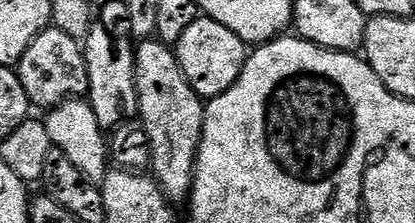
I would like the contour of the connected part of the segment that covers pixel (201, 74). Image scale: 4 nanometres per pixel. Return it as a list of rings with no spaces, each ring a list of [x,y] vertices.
[[[199,16],[196,24],[191,24],[185,30],[173,51],[188,84],[192,84],[192,88],[204,100],[228,92],[228,88],[236,84],[248,57],[247,43],[242,42],[232,28],[224,28],[224,24],[216,24],[216,20],[205,16]]]

